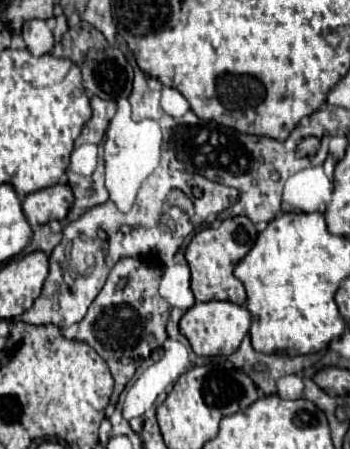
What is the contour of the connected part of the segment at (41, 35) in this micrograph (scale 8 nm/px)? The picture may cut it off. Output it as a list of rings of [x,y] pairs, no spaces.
[[[41,19],[25,21],[23,27],[21,27],[21,37],[23,37],[27,49],[35,57],[45,55],[53,49],[53,33],[47,29],[45,21],[41,21]]]

